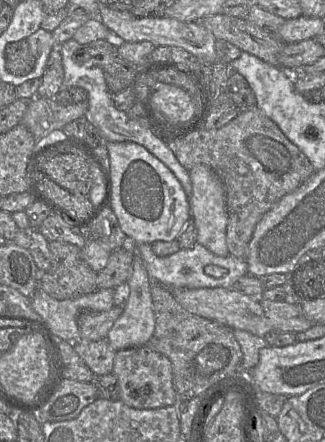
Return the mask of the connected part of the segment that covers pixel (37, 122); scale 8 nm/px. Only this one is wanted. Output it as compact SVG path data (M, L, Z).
M34 97L22 117L21 124L35 137L41 139L82 116L87 116L88 101L63 105L55 98Z

